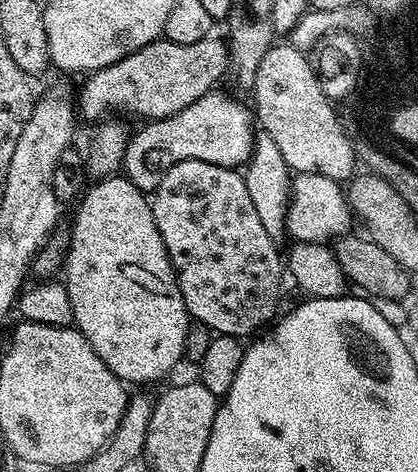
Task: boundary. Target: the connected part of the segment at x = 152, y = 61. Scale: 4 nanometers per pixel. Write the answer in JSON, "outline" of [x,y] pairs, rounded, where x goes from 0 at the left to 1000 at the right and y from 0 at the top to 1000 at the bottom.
{"outline":[[[502,74],[493,83],[474,83],[474,91],[416,91],[400,83],[378,87],[361,87],[349,100],[340,100],[330,108],[321,108],[311,117],[301,117],[282,133],[273,133],[263,142],[244,142],[242,146],[225,146],[218,155],[199,165],[201,182],[191,189],[191,222],[187,214],[187,239],[194,250],[201,248],[218,261],[237,261],[251,252],[266,250],[270,244],[304,244],[316,248],[344,248],[335,252],[352,252],[354,256],[383,256],[390,248],[416,244],[426,235],[435,235],[435,227],[455,227],[455,218],[464,218],[464,210],[483,210],[483,201],[510,195],[519,186],[517,180],[526,169],[538,169],[541,153],[545,148],[545,89],[533,76],[517,78],[519,74]]]}

